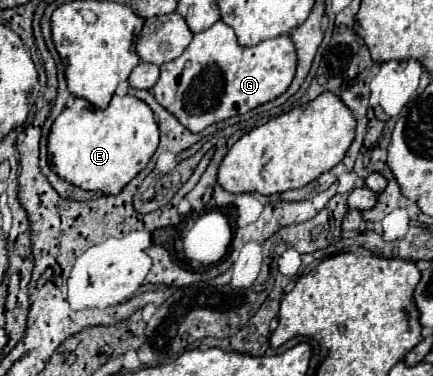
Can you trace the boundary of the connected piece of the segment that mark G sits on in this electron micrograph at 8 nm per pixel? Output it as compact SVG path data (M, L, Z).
M217 20L211 28L197 32L179 58L161 64L161 76L151 92L185 128L201 132L219 120L245 114L281 96L293 80L295 66L297 52L287 34L245 48L237 44L233 28Z

